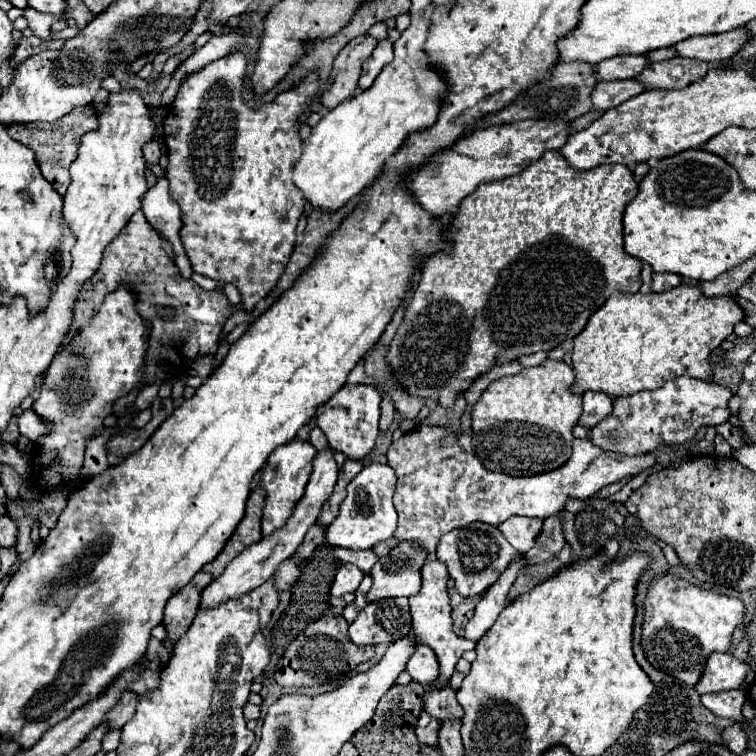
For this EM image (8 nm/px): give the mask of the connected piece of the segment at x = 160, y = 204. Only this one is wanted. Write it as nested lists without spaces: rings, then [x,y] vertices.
[[[159,178],[157,184],[143,194],[141,202],[143,202],[141,210],[147,218],[147,222],[171,244],[173,260],[179,266],[181,276],[191,278],[193,270],[191,270],[191,264],[187,260],[187,254],[185,254],[185,248],[181,242],[183,218],[181,218],[181,210],[177,206],[177,202],[169,194],[167,178]]]

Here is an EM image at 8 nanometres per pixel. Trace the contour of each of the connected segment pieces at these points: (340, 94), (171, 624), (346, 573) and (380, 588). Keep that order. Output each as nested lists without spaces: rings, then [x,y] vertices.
[[[363,34],[361,38],[355,38],[339,52],[333,64],[329,88],[321,96],[325,108],[331,110],[355,94],[361,76],[361,64],[369,58],[369,54],[373,54],[375,46],[377,40],[371,34]]]
[[[197,572],[195,578],[181,588],[177,594],[173,594],[165,606],[165,618],[163,624],[167,626],[167,632],[171,640],[179,640],[187,628],[191,626],[197,606],[199,606],[199,596],[203,588],[213,580],[211,574],[207,572]]]
[[[343,564],[337,574],[335,574],[335,582],[333,582],[333,588],[331,588],[331,594],[341,598],[343,594],[347,592],[355,592],[357,586],[361,584],[363,580],[363,572],[357,570],[357,566],[349,566],[349,564]]]
[[[401,542],[371,568],[373,586],[367,600],[415,596],[421,590],[421,564],[425,564],[425,558],[427,552],[421,550],[419,542]]]

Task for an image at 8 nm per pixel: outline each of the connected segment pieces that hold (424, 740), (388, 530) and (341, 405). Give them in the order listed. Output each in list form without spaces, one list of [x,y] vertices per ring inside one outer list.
[[[425,710],[421,712],[419,716],[419,722],[415,726],[415,734],[417,734],[417,740],[421,742],[421,746],[431,746],[431,748],[437,748],[437,732],[439,732],[439,720],[431,718]]]
[[[365,464],[363,470],[347,486],[347,498],[341,502],[339,516],[327,528],[327,542],[351,550],[367,550],[377,542],[393,536],[397,528],[397,512],[393,508],[395,472],[387,464]]]
[[[345,384],[323,408],[317,418],[319,428],[325,432],[327,442],[333,450],[341,450],[347,458],[363,458],[367,456],[379,434],[379,404],[381,392],[373,384]]]

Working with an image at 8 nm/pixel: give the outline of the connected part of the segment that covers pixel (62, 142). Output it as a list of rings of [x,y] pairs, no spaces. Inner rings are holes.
[[[89,104],[89,106],[77,106],[77,108],[73,108],[73,112],[65,114],[61,120],[57,120],[53,124],[47,124],[47,122],[11,124],[7,130],[9,130],[9,136],[13,140],[29,146],[35,152],[35,162],[37,162],[43,178],[49,184],[53,184],[53,188],[63,196],[65,190],[67,190],[67,186],[69,186],[69,164],[75,158],[79,138],[83,136],[83,132],[89,132],[89,130],[95,130],[95,128],[97,128],[97,116],[95,116],[93,106]],[[35,146],[39,146],[43,150],[35,150]]]

